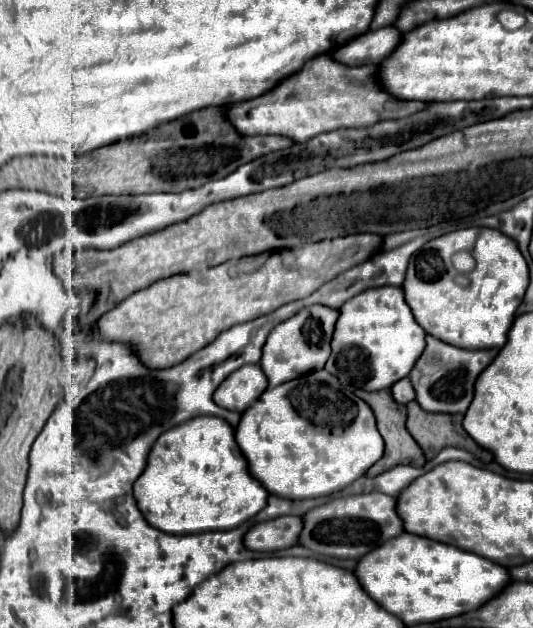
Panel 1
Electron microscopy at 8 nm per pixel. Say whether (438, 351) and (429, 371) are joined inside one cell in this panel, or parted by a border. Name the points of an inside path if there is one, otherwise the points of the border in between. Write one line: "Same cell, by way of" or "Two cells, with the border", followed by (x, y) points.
Same cell, by way of (435, 361)

